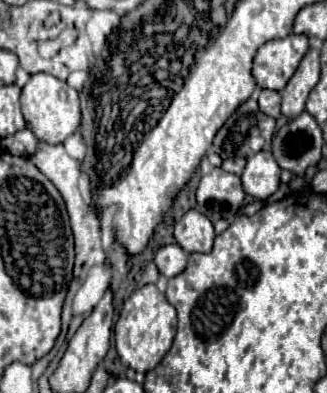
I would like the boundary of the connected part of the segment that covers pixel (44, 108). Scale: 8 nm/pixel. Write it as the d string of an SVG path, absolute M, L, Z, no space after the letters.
M35 73L27 81L21 93L21 109L27 121L27 127L35 133L39 141L49 145L63 143L81 123L81 107L79 107L79 93L69 87L65 81L49 75L49 73Z

